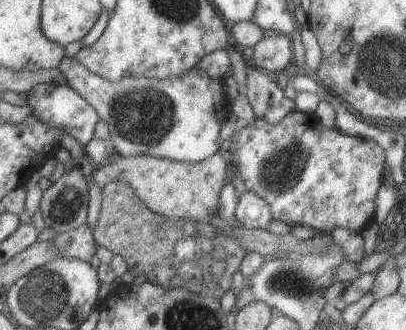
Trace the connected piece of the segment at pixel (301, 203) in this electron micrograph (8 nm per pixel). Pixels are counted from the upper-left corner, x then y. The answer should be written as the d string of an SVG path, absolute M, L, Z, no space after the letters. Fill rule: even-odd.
M298 110L291 111L286 117L283 117L279 123L267 123L265 119L257 118L251 124L241 123L237 130L235 130L232 140L232 147L229 150L228 158L233 162L234 172L239 173L239 177L241 177L243 183L245 183L247 189L251 189L253 193L257 193L259 197L269 203L273 219L293 227L309 226L315 229L317 233L327 235L330 235L339 227L355 231L355 233L361 233L361 231L375 219L375 201L379 187L383 185L386 166L385 151L383 151L381 145L377 145L377 143L373 143L373 141L363 141L363 139L345 135L341 133L338 128L329 129L321 124L321 121L319 121L319 118L314 113L304 113Z

